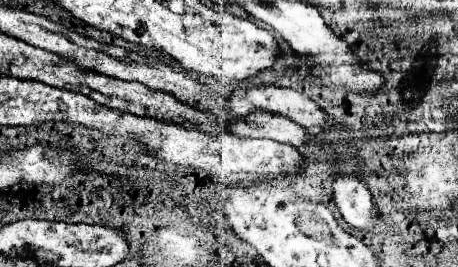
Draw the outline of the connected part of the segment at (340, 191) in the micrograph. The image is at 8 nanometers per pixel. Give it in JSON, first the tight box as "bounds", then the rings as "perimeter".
{"bounds":[334,177,378,231],"perimeter":[[[340,177],[334,183],[334,201],[348,225],[356,231],[372,231],[378,223],[368,187],[356,177]]]}

